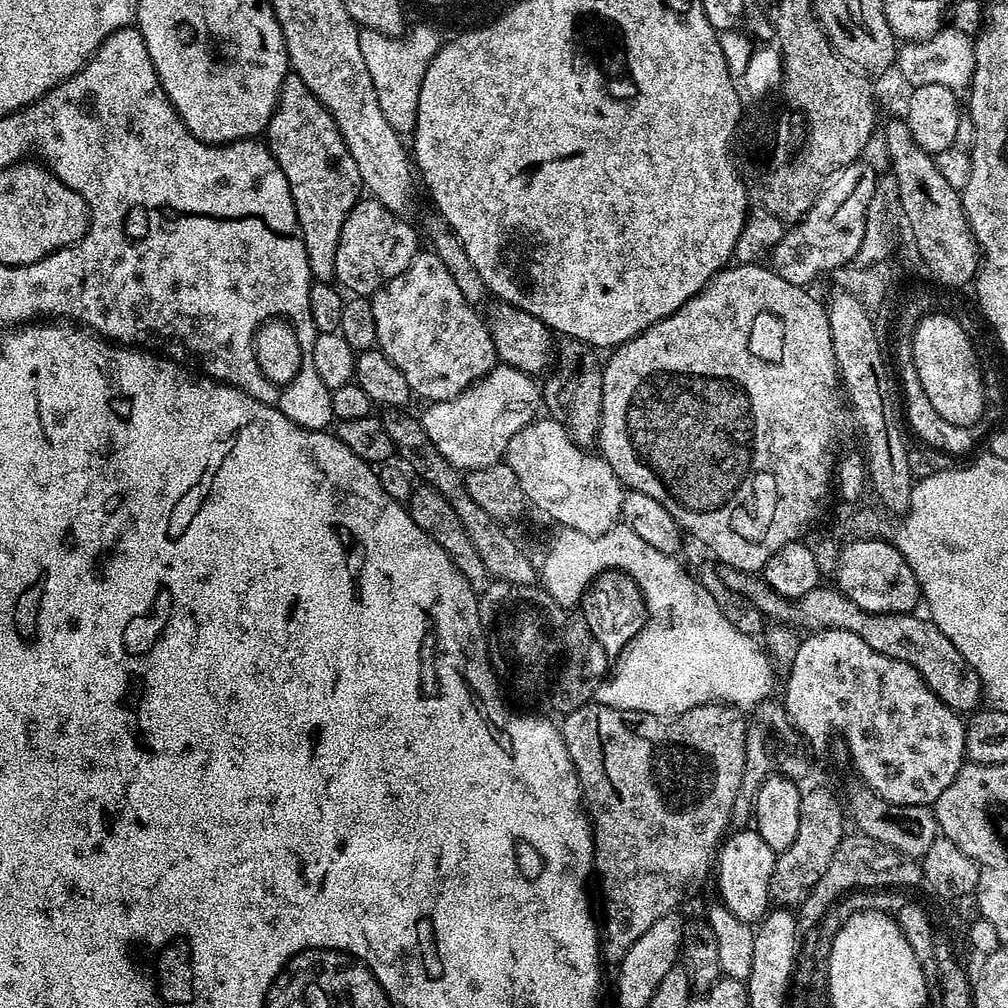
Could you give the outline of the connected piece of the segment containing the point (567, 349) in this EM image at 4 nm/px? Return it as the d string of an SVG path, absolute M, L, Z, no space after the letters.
M565 339L564 345L558 348L558 364L560 360L560 377L556 384L546 388L546 404L552 407L551 419L556 420L565 428L570 438L583 450L588 450L597 443L600 435L600 411L602 410L602 382L604 370L601 361L596 361L597 353L590 350L589 345L580 343L579 340Z

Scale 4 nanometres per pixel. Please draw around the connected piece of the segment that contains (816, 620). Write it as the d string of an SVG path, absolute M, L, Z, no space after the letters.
M727 566L721 567L719 573L722 582L737 598L747 602L755 611L757 608L762 615L776 620L772 622L777 625L805 628L803 631L808 634L826 630L850 630L850 634L858 634L858 638L862 638L866 646L878 650L878 654L886 654L914 666L926 686L930 686L932 693L953 712L972 714L981 707L982 685L978 674L968 665L966 658L958 654L958 646L954 646L954 642L950 642L950 638L946 638L946 634L938 630L931 619L923 615L920 617L920 614L902 612L867 612L846 598L836 586L819 586L800 599L788 599L776 593L759 575L740 572Z

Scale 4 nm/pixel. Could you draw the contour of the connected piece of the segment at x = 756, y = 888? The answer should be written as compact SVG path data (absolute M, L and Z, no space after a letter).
M754 830L734 832L721 843L718 849L714 880L720 883L721 897L719 896L719 899L724 907L729 908L738 918L749 922L759 922L770 911L770 889L777 853L772 852L770 846L766 846L766 842L762 842L762 838Z

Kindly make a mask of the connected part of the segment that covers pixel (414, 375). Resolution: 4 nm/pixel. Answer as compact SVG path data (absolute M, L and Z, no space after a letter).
M421 251L398 278L394 278L380 288L371 297L374 310L374 326L376 327L376 342L379 351L400 371L402 378L406 378L411 395L421 396L424 402L439 400L453 400L460 396L477 380L489 375L497 367L498 357L494 350L492 335L488 332L485 317L477 309L462 298L462 290L450 278L450 270L442 266L435 251Z

